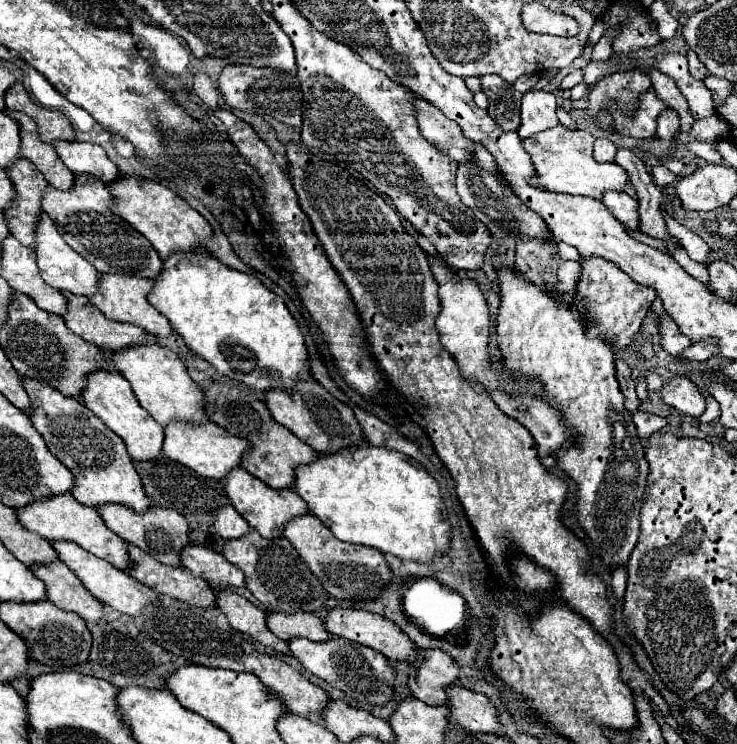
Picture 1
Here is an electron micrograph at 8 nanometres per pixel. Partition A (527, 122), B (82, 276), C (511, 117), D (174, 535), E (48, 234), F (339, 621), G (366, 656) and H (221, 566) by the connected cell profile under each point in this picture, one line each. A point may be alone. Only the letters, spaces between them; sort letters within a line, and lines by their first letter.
A
B E
C
D
F
G
H

